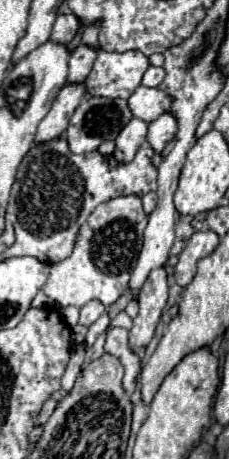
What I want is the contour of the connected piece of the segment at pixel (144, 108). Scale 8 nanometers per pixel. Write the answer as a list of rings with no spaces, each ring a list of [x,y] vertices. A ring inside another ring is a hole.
[[[138,86],[128,98],[128,106],[136,118],[150,124],[170,108],[170,98],[158,88]]]

